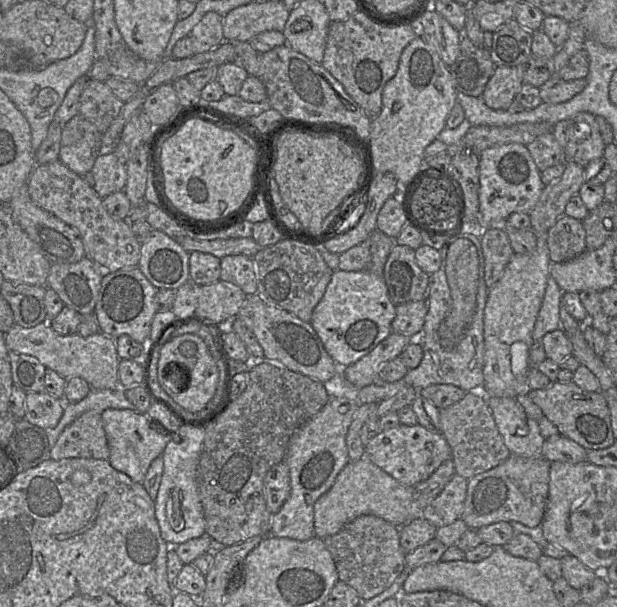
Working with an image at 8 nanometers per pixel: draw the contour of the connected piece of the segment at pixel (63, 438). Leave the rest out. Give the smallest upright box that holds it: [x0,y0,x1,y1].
[50,410,109,460]

